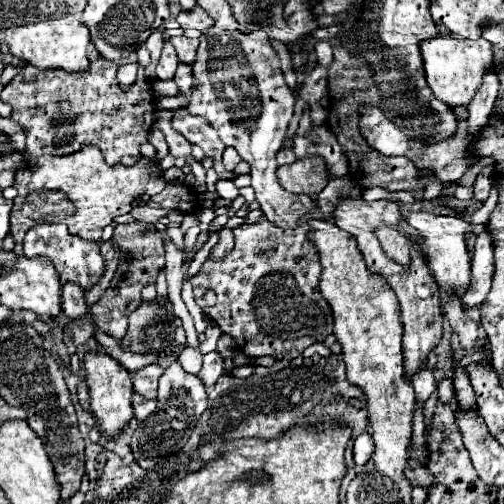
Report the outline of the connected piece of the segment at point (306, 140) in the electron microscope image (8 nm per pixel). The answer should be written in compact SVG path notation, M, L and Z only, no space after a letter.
M308 107L304 109L300 127L294 135L294 147L296 147L296 155L306 155L306 153L322 155L326 159L326 165L332 177L344 177L348 173L348 161L334 133L326 125L314 127L308 117Z

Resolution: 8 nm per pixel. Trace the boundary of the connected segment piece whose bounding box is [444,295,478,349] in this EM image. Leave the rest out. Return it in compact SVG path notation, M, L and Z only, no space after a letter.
M450 295L450 301L448 301L444 313L446 313L452 329L460 337L460 347L472 349L476 345L476 339L478 339L478 325L464 313L458 295Z

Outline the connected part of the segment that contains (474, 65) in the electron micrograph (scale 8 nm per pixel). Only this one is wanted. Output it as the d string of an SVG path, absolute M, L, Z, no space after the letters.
M436 37L422 43L422 59L426 81L436 99L448 103L452 109L468 107L478 89L482 87L484 73L492 67L492 45L486 39L444 39Z

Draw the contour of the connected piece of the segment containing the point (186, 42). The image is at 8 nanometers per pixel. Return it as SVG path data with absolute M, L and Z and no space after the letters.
M178 35L178 37L172 37L170 43L176 47L178 59L180 59L182 63L188 63L188 65L194 63L196 49L198 49L198 39L186 39L184 35Z

